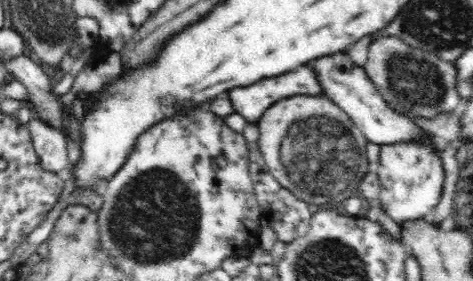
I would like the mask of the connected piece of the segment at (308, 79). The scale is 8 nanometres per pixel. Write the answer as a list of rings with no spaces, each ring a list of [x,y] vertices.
[[[303,65],[293,72],[261,79],[254,85],[235,87],[228,96],[236,114],[241,115],[249,123],[257,123],[269,106],[280,102],[281,98],[323,94],[313,69]]]

